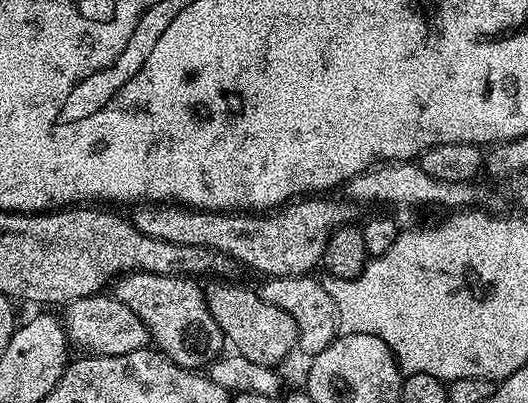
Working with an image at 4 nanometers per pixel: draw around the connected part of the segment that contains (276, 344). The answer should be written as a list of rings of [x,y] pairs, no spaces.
[[[211,281],[215,283],[206,284],[203,296],[209,305],[209,313],[213,313],[213,321],[217,321],[217,325],[221,329],[224,340],[233,346],[234,354],[241,357],[249,357],[249,361],[255,362],[257,365],[265,365],[266,367],[278,368],[279,362],[286,357],[292,350],[296,350],[299,334],[297,333],[297,325],[293,325],[293,317],[289,317],[289,313],[285,313],[285,309],[277,309],[277,305],[269,305],[269,301],[265,301],[259,296],[258,290],[242,287],[239,283],[227,283],[231,281]]]

